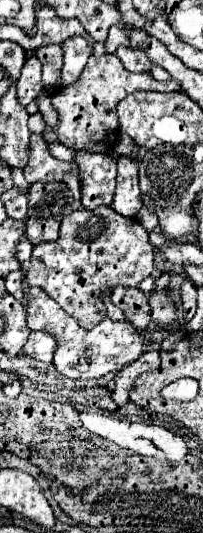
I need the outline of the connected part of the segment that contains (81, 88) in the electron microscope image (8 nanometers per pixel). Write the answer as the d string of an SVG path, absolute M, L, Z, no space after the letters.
M115 54L107 56L89 56L85 70L81 78L65 88L61 88L57 94L51 96L51 104L57 110L57 126L45 126L43 138L47 142L61 142L73 150L87 150L87 152L111 152L113 142L117 138L117 114L115 106L119 100L123 100L127 94L137 90L157 90L157 92L173 92L179 90L179 84L175 80L159 82L149 72L129 72L123 68L121 60Z

